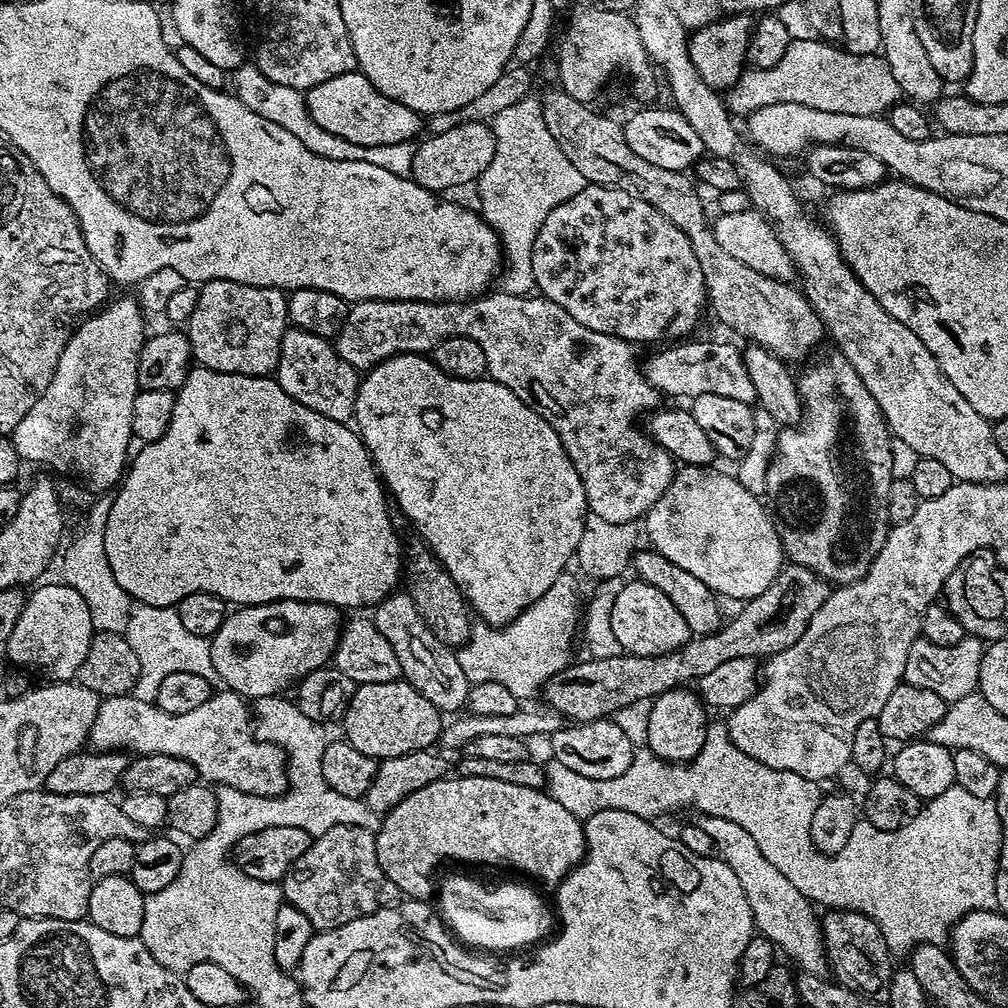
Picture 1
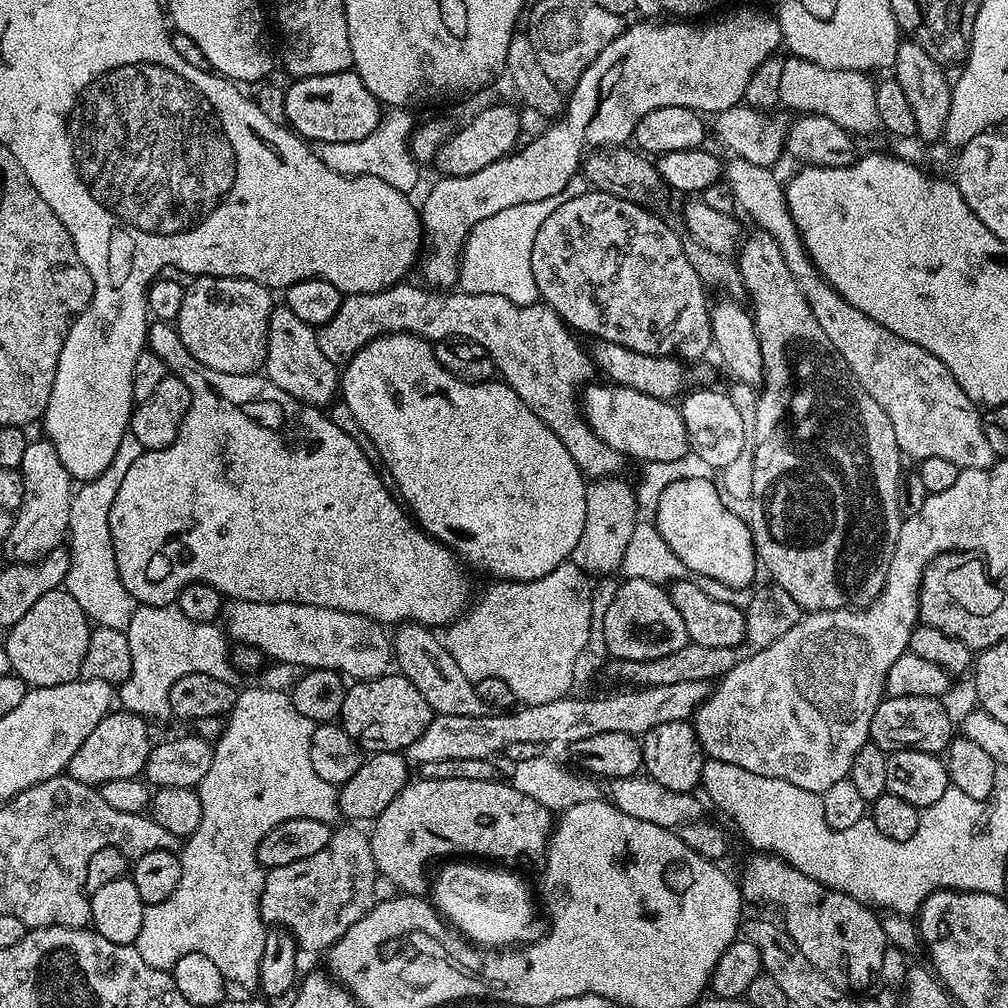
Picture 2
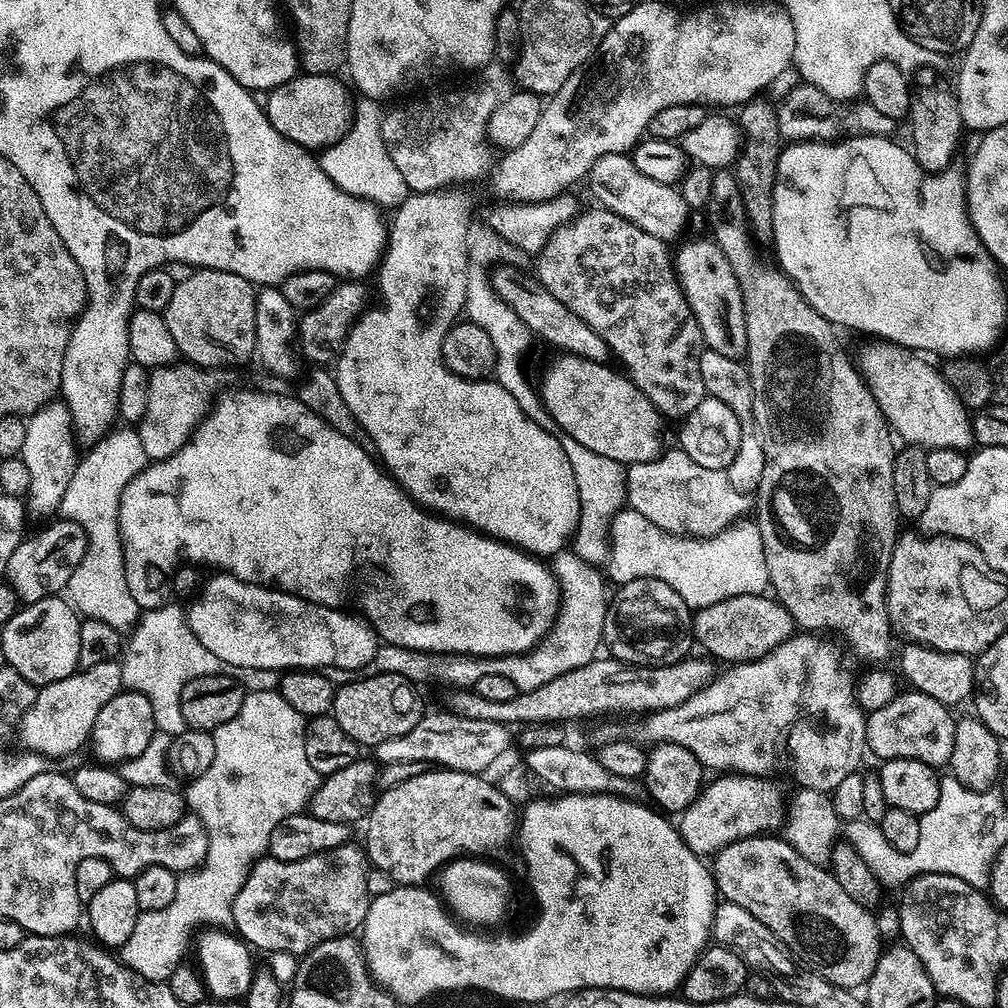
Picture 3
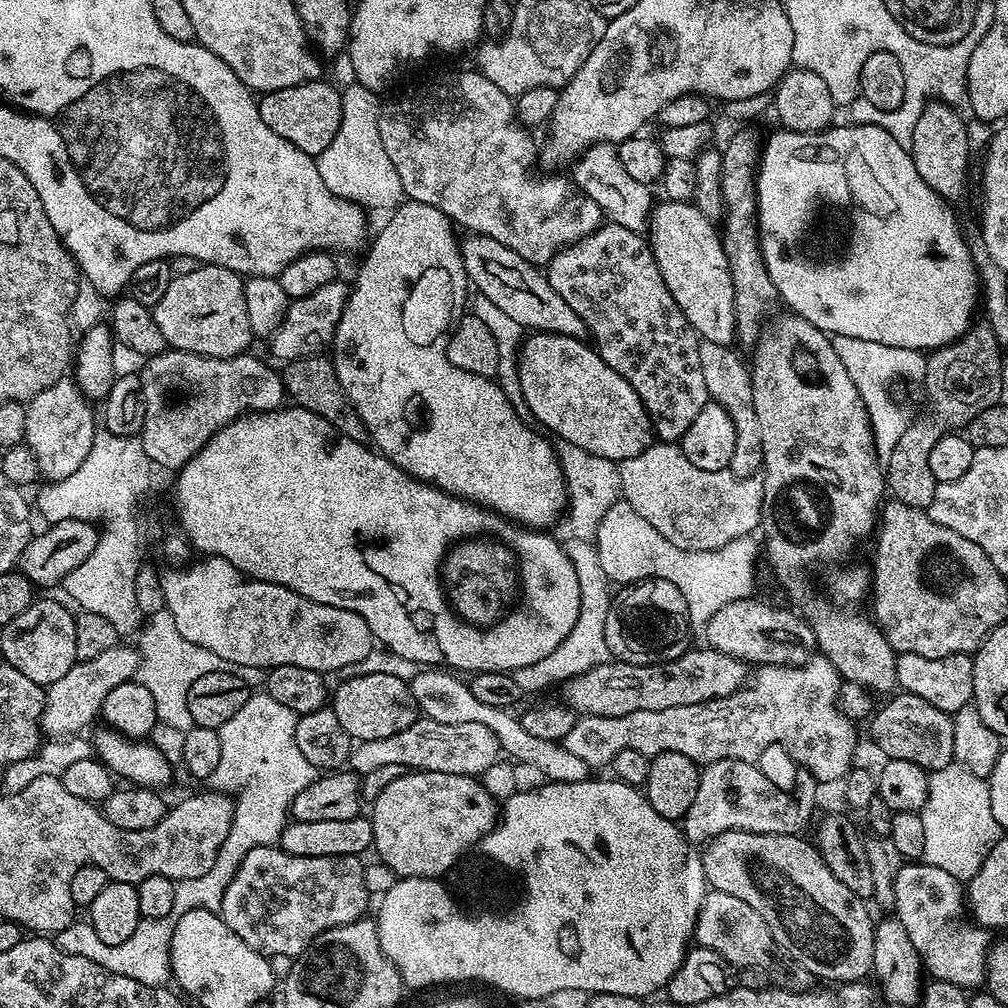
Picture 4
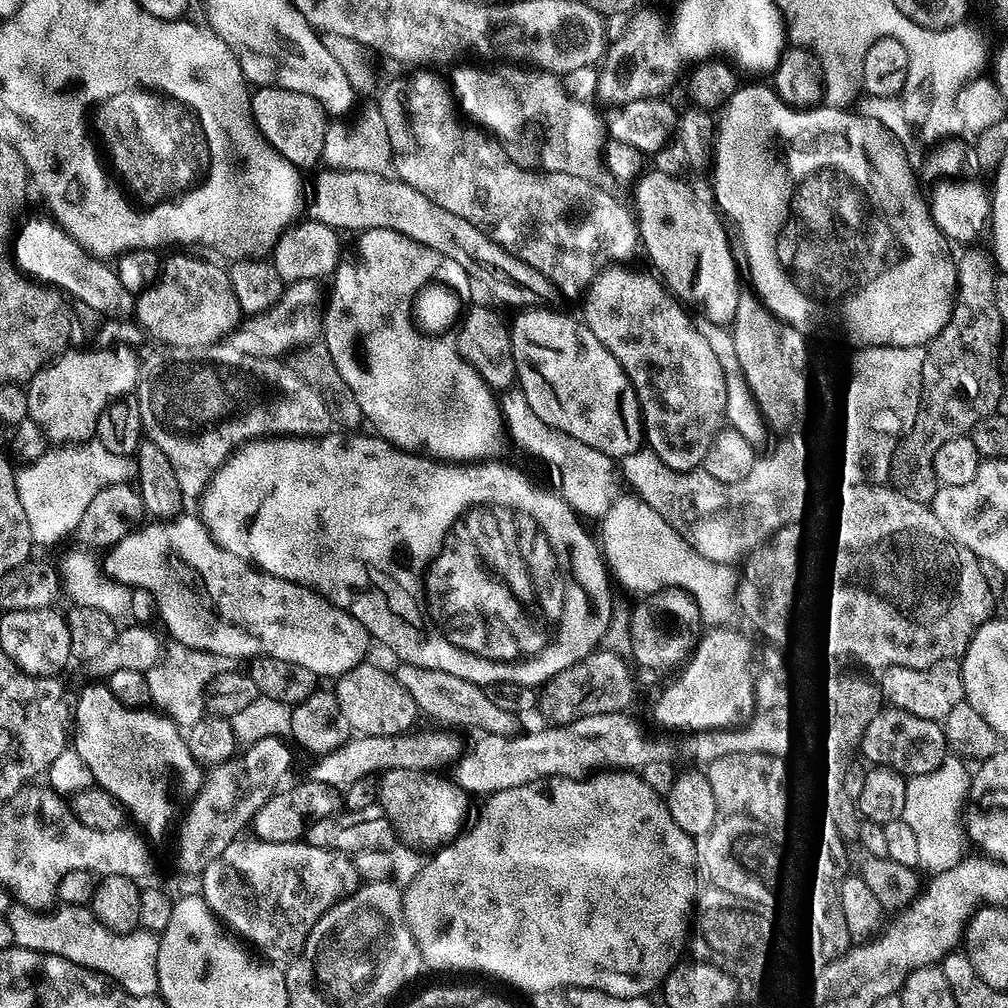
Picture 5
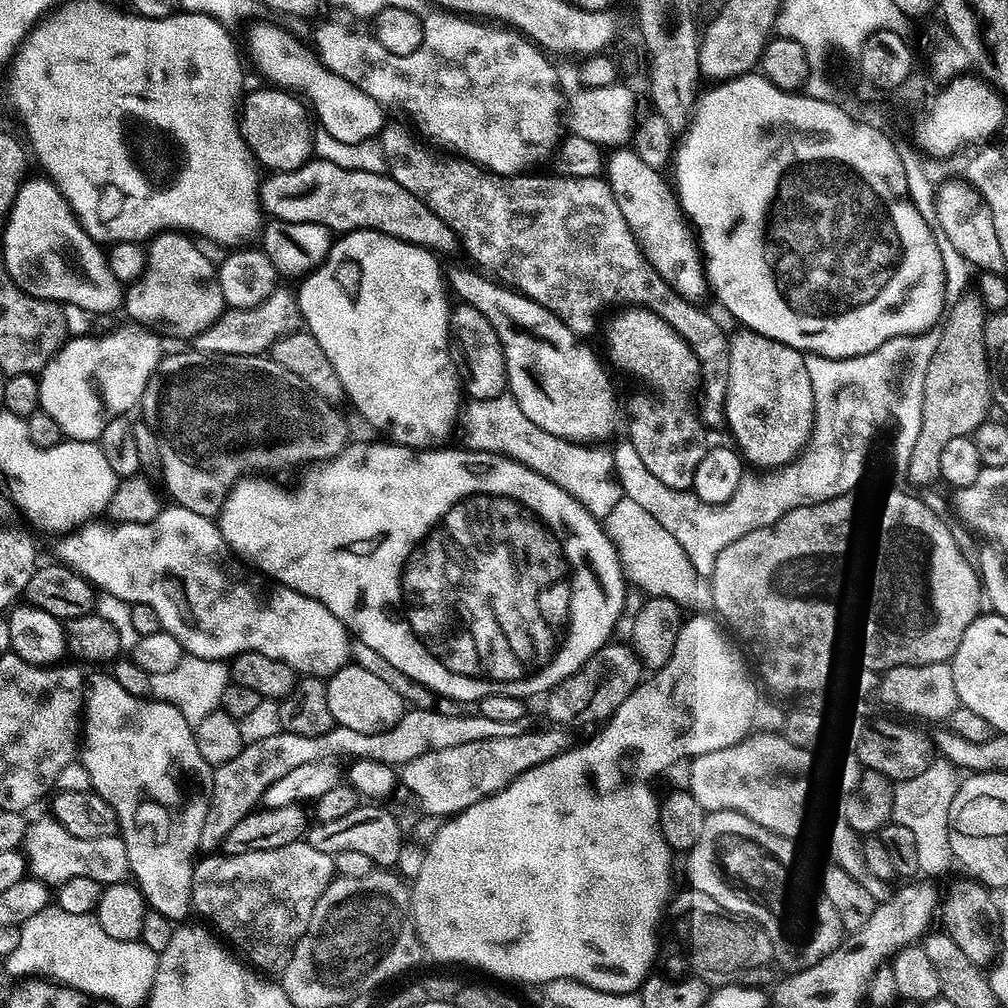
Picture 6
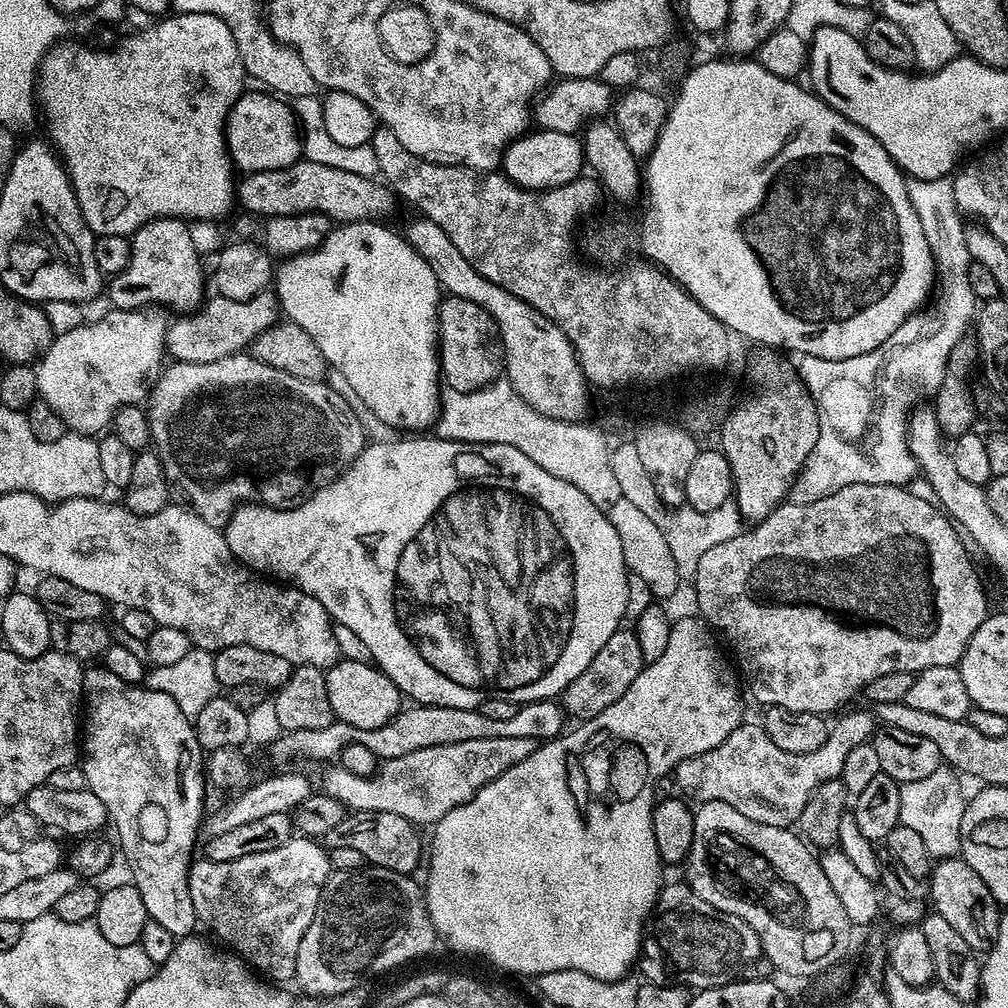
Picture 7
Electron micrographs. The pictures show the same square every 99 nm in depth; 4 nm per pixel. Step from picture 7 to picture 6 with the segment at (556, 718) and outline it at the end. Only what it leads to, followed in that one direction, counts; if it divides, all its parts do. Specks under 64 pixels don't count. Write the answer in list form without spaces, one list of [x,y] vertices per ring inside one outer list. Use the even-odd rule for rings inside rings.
[[[409,707],[404,717],[382,734],[358,734],[358,730],[334,726],[326,734],[317,736],[303,736],[282,730],[270,738],[245,744],[238,758],[230,758],[230,762],[215,765],[208,797],[208,813],[200,831],[199,851],[204,854],[215,853],[223,845],[226,834],[234,830],[234,825],[242,822],[242,818],[246,818],[246,814],[263,801],[268,787],[278,782],[282,774],[290,774],[290,770],[305,762],[348,756],[352,760],[373,760],[403,766],[427,752],[450,750],[450,746],[466,746],[466,742],[482,742],[490,738],[514,738],[526,730],[526,724],[520,720],[500,720],[504,718],[492,714],[447,716],[444,712],[436,711],[435,707]]]

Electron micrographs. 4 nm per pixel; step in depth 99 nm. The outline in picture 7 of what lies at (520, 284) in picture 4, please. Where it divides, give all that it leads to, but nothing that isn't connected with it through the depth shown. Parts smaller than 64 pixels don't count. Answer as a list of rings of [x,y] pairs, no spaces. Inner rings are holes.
[[[301,158],[296,161],[295,164],[291,164],[288,168],[279,168],[278,170],[266,170],[265,172],[250,172],[243,177],[244,181],[237,183],[234,188],[234,196],[240,204],[245,213],[257,214],[256,212],[261,212],[261,217],[267,218],[270,216],[289,216],[290,214],[302,214],[303,212],[321,212],[326,214],[328,219],[333,222],[339,222],[340,224],[355,224],[357,220],[375,220],[377,222],[383,221],[384,216],[388,216],[392,211],[395,210],[396,204],[398,205],[397,197],[394,195],[391,188],[387,184],[381,182],[379,179],[373,178],[371,176],[359,176],[358,174],[349,174],[346,170],[334,170],[332,166],[322,166],[318,162],[307,158]]]

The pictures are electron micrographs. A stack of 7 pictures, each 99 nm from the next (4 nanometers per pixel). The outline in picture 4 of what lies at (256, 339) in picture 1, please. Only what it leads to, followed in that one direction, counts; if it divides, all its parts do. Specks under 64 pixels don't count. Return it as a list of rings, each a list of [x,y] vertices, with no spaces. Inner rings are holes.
[[[201,264],[200,268],[191,274],[173,276],[166,294],[152,309],[152,317],[154,322],[158,322],[158,330],[162,330],[165,345],[177,352],[193,352],[210,358],[245,355],[251,349],[248,347],[254,343],[254,337],[250,330],[250,318],[246,318],[244,281],[245,277],[217,264]]]

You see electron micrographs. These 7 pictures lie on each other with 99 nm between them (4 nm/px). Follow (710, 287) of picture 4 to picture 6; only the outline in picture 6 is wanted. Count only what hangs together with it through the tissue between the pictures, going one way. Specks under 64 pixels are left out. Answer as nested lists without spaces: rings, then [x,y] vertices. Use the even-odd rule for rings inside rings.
[[[628,146],[615,149],[606,160],[606,179],[614,194],[614,202],[618,202],[618,210],[622,210],[622,218],[626,218],[644,256],[678,295],[700,302],[710,292],[700,246],[673,185],[669,181],[667,184],[660,176],[663,175],[646,166],[646,162],[642,162],[642,158],[638,158]]]

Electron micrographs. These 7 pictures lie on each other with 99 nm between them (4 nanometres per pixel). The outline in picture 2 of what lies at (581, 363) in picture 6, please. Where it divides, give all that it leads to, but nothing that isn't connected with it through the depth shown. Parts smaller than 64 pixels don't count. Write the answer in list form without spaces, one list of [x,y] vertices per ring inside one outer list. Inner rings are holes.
[[[608,382],[596,383],[589,383],[583,389],[582,411],[584,421],[592,427],[598,438],[602,438],[602,442],[626,458],[632,459],[633,456],[644,464],[671,462],[690,451],[688,430],[675,403],[650,398],[650,394],[642,394],[633,388],[621,388]]]

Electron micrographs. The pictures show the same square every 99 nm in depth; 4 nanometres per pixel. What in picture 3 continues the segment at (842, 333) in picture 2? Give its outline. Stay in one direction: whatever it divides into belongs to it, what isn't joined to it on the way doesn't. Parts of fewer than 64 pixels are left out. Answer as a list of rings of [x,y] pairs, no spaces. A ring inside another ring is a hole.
[[[868,342],[868,345],[866,345],[860,352],[860,360],[858,356],[860,374],[864,377],[865,384],[868,385],[868,388],[874,394],[874,398],[878,402],[878,406],[882,410],[882,414],[887,418],[888,427],[892,429],[893,433],[895,433],[899,439],[901,436],[901,438],[904,439],[904,442],[907,442],[909,445],[919,446],[925,450],[930,448],[959,448],[961,450],[971,449],[974,441],[972,438],[972,416],[970,415],[969,409],[961,399],[961,393],[952,386],[943,371],[941,371],[939,367],[936,369],[931,362],[933,363],[931,359],[925,358],[919,352],[913,352],[911,348],[901,348],[899,344],[893,344],[891,342]]]

